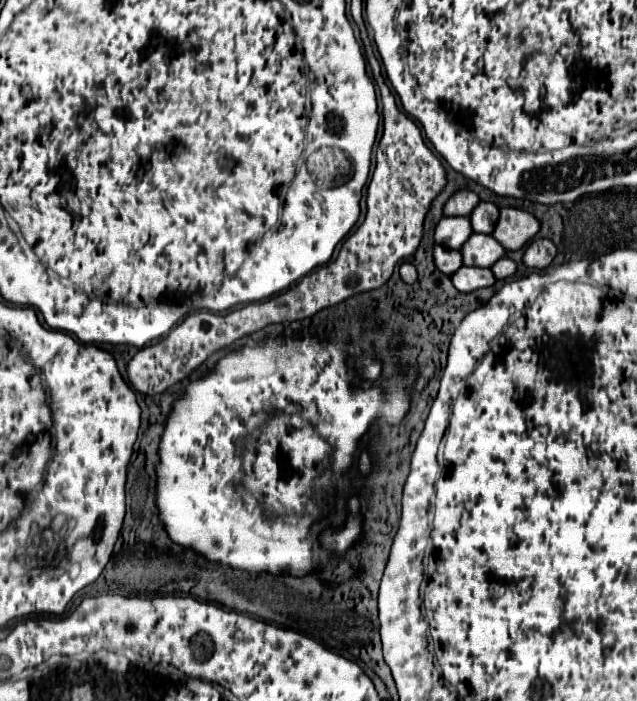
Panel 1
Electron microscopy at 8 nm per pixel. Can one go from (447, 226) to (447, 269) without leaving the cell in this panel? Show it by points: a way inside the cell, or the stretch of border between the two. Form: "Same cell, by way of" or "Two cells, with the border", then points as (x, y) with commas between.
Two cells, with the border (435, 244), (441, 245), (442, 247), (448, 249), (460, 250)

